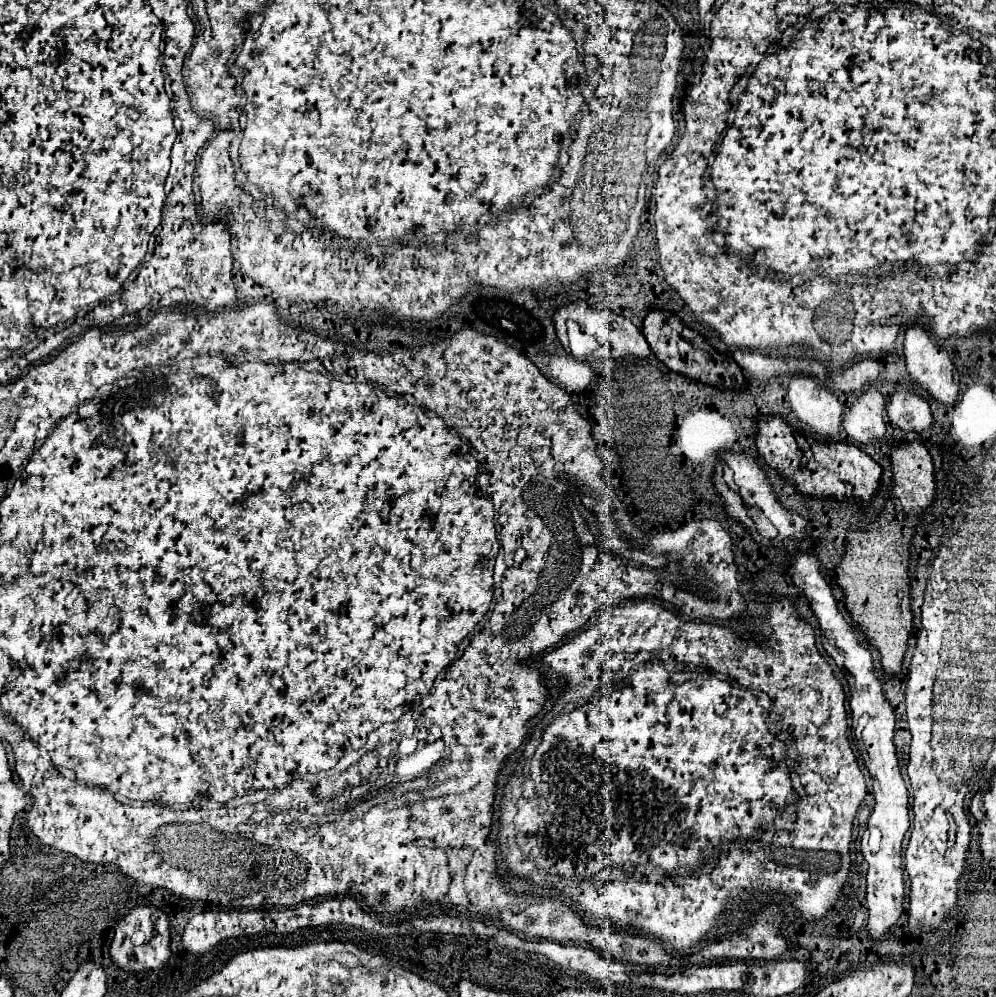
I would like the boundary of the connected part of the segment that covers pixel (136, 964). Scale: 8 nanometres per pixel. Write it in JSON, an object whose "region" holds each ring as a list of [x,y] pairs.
{"region":[[[154,906],[132,908],[116,926],[110,954],[114,964],[130,974],[164,968],[170,958],[170,918],[166,912]]]}

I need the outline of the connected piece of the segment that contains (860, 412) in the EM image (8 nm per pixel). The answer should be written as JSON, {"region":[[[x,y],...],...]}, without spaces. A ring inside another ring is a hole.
{"region":[[[866,388],[846,410],[844,416],[846,434],[862,446],[880,440],[886,432],[884,406],[886,400],[882,398],[882,394],[876,388]]]}

